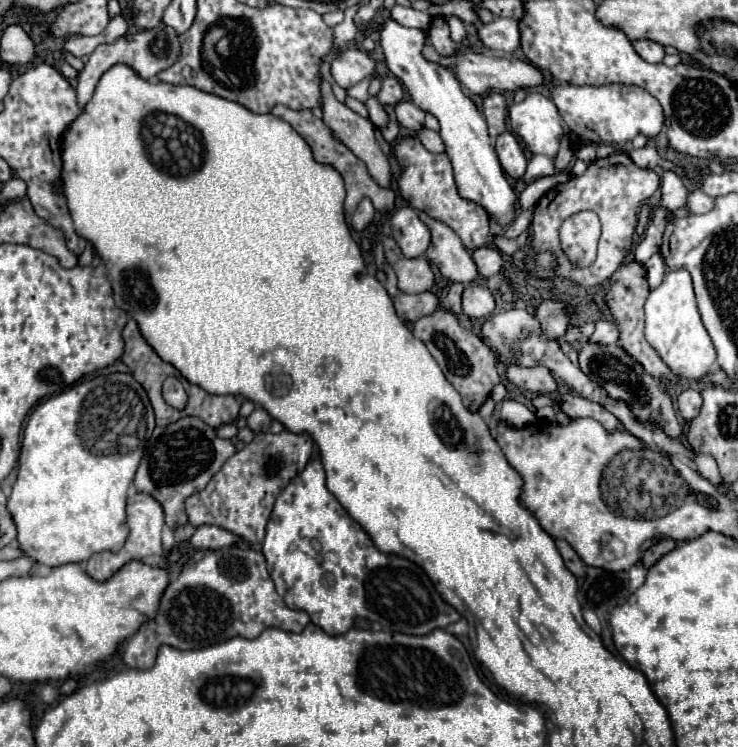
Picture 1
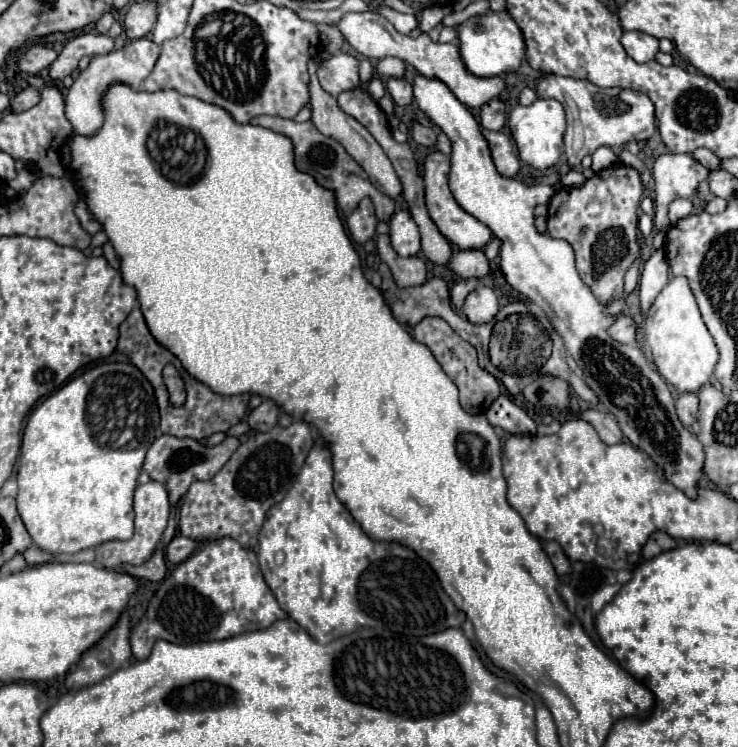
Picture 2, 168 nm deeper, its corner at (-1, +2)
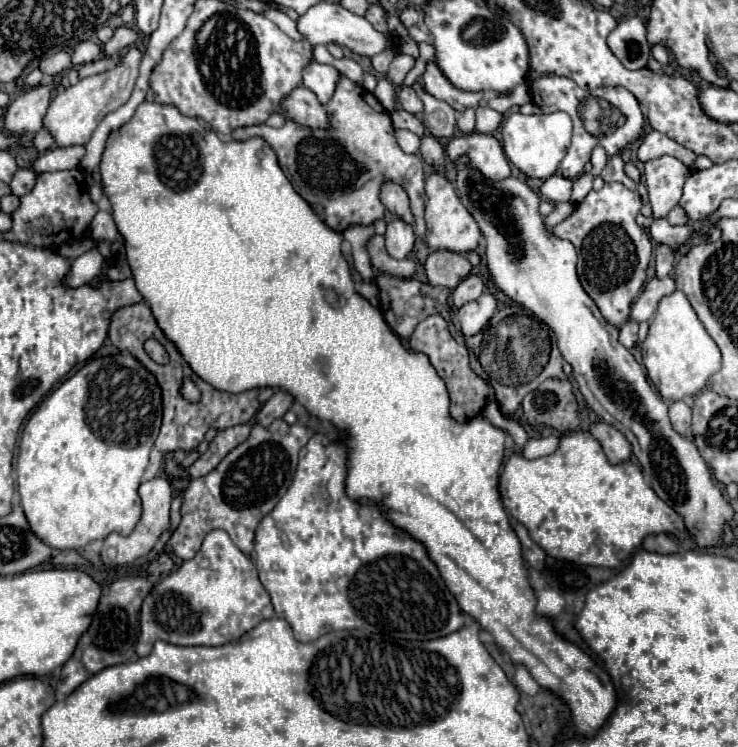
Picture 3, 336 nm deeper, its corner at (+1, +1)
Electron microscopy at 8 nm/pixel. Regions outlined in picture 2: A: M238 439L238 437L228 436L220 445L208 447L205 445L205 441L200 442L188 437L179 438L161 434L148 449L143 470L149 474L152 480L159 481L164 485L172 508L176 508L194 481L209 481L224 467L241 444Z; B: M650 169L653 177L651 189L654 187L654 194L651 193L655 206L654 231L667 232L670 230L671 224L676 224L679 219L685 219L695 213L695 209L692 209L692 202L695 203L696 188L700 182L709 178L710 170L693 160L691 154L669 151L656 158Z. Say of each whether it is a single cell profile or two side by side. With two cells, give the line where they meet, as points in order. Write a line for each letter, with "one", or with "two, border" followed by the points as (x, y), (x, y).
A: one
B: two, border (693, 199), (681, 197), (675, 199), (669, 205), (668, 219), (671, 223)

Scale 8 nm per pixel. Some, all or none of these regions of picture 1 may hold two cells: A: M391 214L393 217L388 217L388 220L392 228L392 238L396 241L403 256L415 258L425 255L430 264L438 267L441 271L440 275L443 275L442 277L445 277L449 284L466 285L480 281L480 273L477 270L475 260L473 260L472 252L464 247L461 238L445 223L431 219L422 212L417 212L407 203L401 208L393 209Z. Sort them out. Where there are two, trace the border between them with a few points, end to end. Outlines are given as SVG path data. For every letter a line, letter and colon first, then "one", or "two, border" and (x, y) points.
A: two, border (420, 212), (419, 217), (430, 231), (430, 242), (425, 254)

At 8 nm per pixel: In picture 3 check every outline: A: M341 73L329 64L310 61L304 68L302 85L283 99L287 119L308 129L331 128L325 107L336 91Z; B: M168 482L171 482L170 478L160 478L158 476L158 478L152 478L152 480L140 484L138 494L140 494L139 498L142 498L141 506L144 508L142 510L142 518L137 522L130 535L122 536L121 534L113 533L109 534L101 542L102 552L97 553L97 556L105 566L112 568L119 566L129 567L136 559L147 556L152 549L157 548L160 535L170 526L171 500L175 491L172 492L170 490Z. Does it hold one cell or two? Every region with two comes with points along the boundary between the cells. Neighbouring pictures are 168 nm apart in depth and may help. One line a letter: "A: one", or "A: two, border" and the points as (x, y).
A: two, border (302, 85), (309, 88), (324, 105)
B: one

